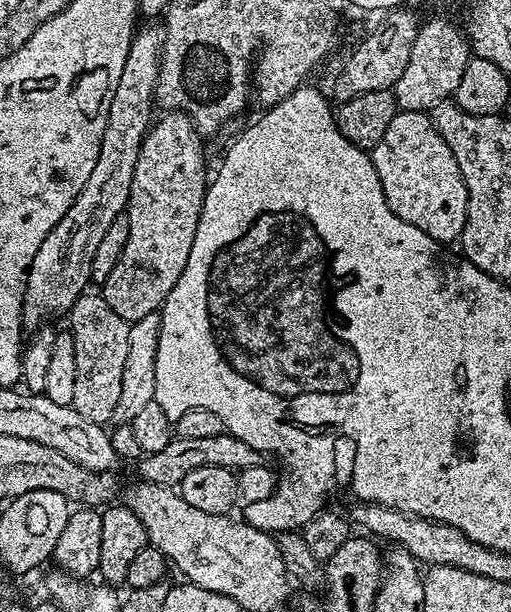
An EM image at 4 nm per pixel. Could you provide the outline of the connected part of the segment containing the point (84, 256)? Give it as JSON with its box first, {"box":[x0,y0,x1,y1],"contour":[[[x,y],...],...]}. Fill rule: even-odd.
{"box":[23,26,163,325],"contour":[[[143,26],[136,31],[129,46],[129,58],[125,58],[125,67],[121,69],[121,79],[117,82],[117,90],[113,90],[113,102],[109,102],[109,118],[105,122],[105,134],[101,138],[101,150],[97,154],[97,163],[93,165],[93,174],[89,174],[89,182],[77,194],[73,206],[65,210],[65,218],[49,230],[45,242],[41,242],[41,250],[33,258],[33,266],[27,275],[27,288],[23,291],[24,325],[42,325],[50,316],[70,313],[73,302],[88,291],[91,284],[91,267],[93,254],[101,238],[113,226],[113,218],[124,215],[129,198],[129,186],[133,186],[133,170],[137,166],[137,154],[141,150],[147,130],[153,123],[151,108],[156,107],[155,87],[159,73],[159,49],[163,46],[163,33],[158,27]]]}

